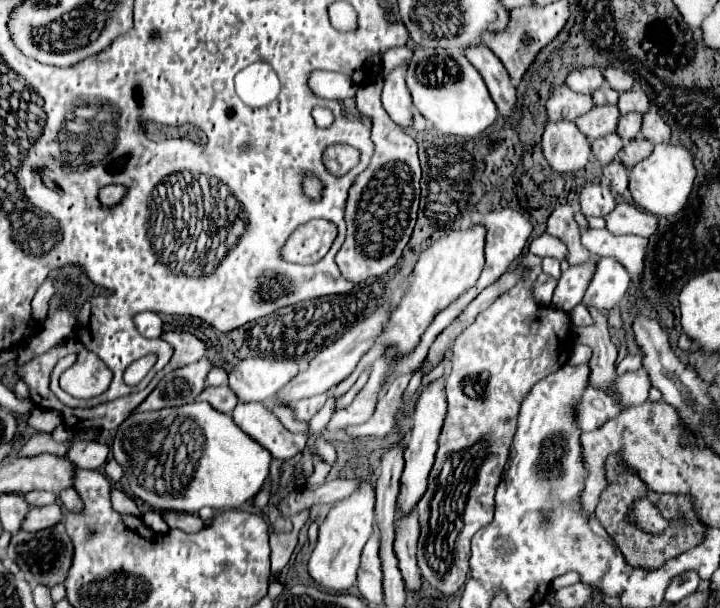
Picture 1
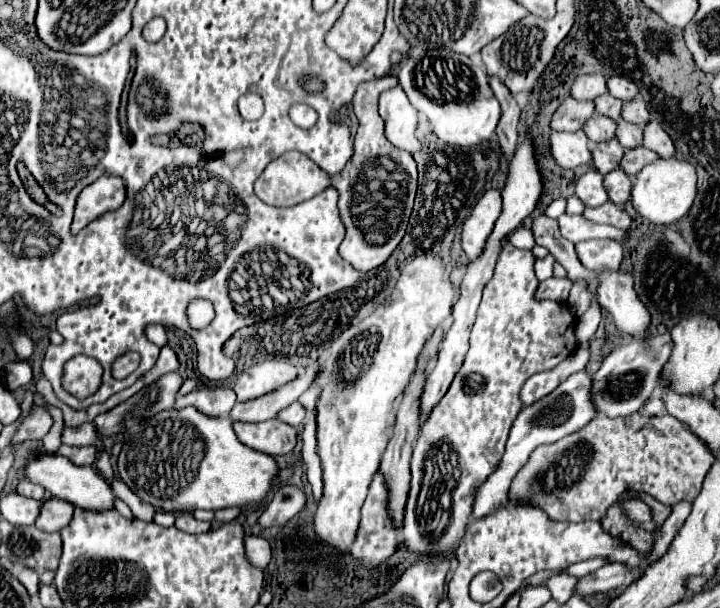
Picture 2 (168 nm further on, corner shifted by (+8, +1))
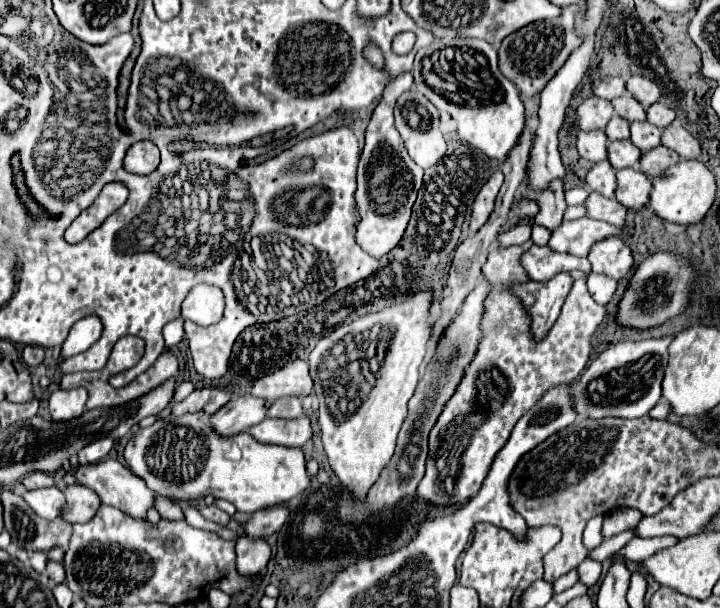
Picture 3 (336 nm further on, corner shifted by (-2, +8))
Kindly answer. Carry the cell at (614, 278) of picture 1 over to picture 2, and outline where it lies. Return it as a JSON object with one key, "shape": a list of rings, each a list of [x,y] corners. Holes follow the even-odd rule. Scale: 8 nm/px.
{"shape":[[[591,239],[591,241],[583,241],[575,245],[579,261],[595,271],[617,271],[623,259],[623,249],[617,241],[609,241],[609,239]]]}

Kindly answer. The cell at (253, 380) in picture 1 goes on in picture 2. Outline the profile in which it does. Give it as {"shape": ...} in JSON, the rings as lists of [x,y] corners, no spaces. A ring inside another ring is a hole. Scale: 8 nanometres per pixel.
{"shape":[[[263,361],[241,371],[237,375],[233,389],[239,401],[251,401],[269,391],[275,391],[277,387],[293,381],[295,377],[297,377],[297,369],[291,363]]]}

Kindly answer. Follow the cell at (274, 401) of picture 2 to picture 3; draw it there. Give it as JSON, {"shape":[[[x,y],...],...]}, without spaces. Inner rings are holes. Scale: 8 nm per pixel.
{"shape":[[[245,394],[231,400],[219,412],[215,412],[211,416],[211,428],[215,428],[215,432],[219,432],[219,436],[223,438],[237,436],[239,432],[247,432],[251,426],[265,420],[265,416],[265,402],[251,394]]]}

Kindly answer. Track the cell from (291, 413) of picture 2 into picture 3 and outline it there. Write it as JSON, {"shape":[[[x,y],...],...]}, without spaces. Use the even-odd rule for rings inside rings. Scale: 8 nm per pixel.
{"shape":[[[281,398],[277,400],[269,412],[267,412],[267,418],[297,418],[301,414],[301,400],[299,398]]]}

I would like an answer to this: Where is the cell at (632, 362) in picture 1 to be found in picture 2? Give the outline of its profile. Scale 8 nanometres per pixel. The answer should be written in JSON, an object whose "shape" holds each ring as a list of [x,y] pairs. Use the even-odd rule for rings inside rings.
{"shape":[[[669,333],[651,337],[651,347],[643,347],[637,341],[613,349],[601,363],[601,369],[593,377],[593,399],[597,409],[607,417],[627,417],[639,411],[651,397],[659,367],[665,365],[673,351],[673,339]]]}

